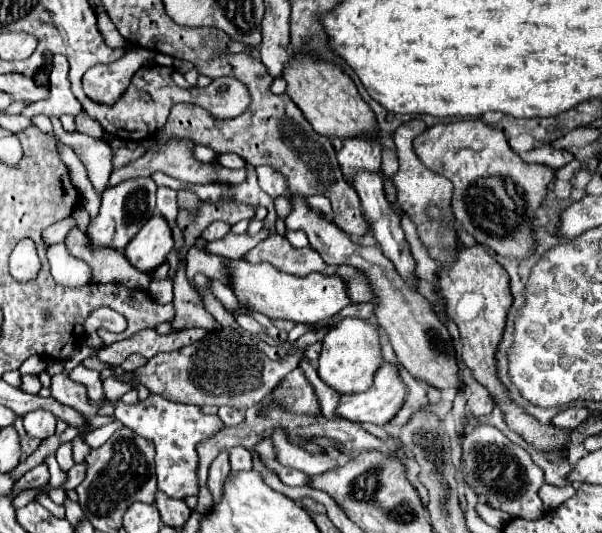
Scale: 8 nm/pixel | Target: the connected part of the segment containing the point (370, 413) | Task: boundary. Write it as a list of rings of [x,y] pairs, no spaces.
[[[383,363],[367,391],[339,397],[335,415],[353,423],[387,425],[399,411],[407,387],[391,363]]]

